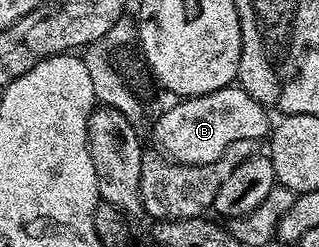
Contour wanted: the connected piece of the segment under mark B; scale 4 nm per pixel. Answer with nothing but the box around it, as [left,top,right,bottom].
[154,84,272,165]

